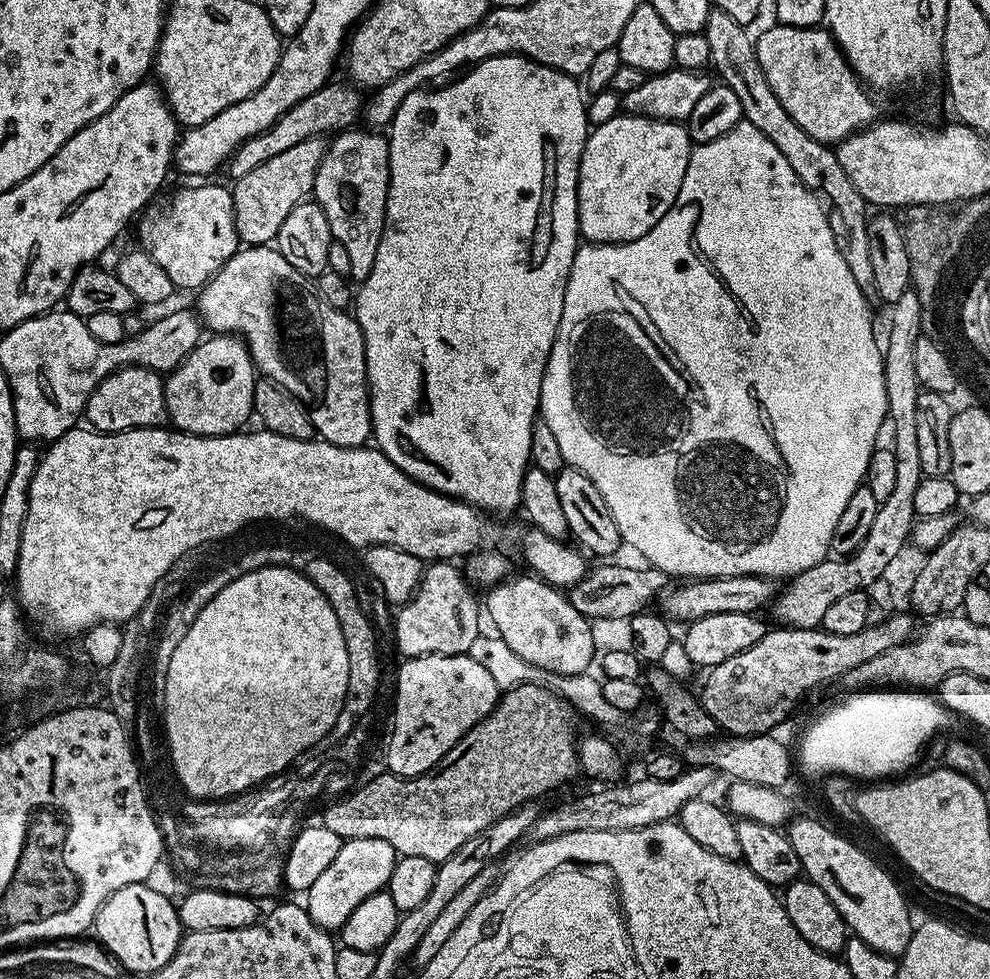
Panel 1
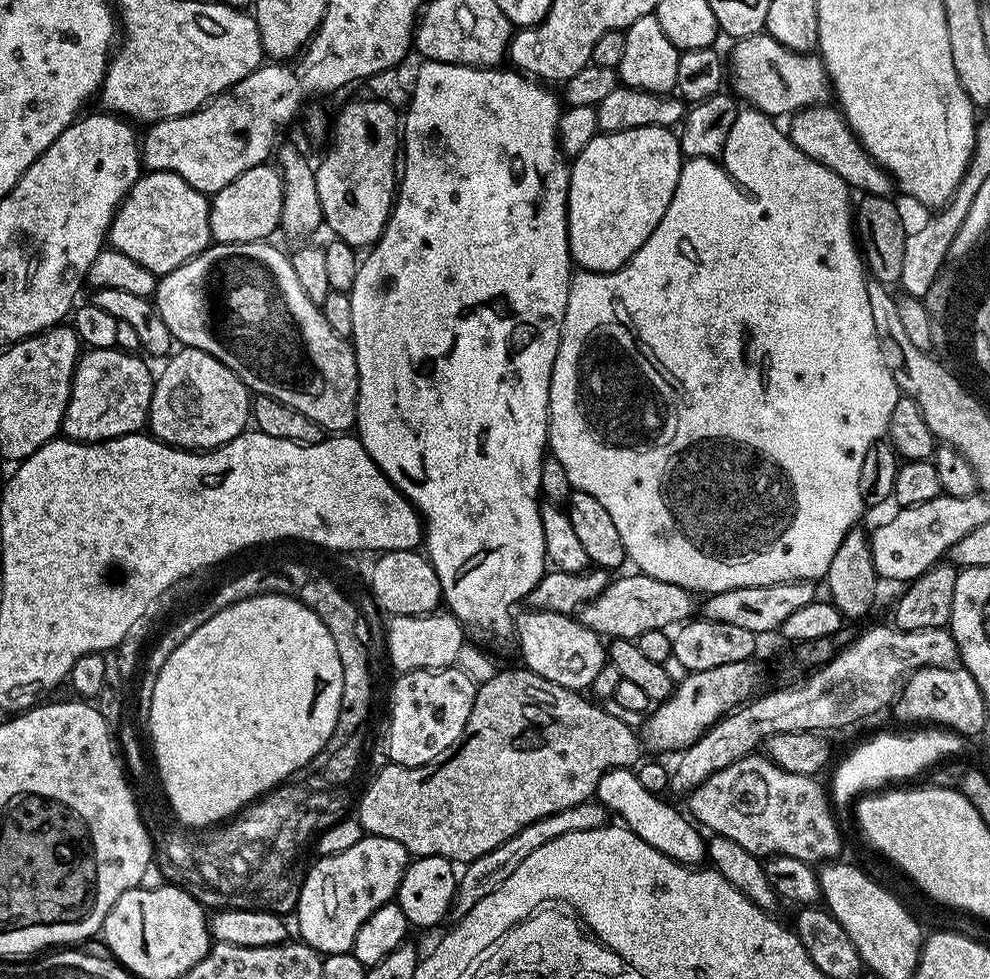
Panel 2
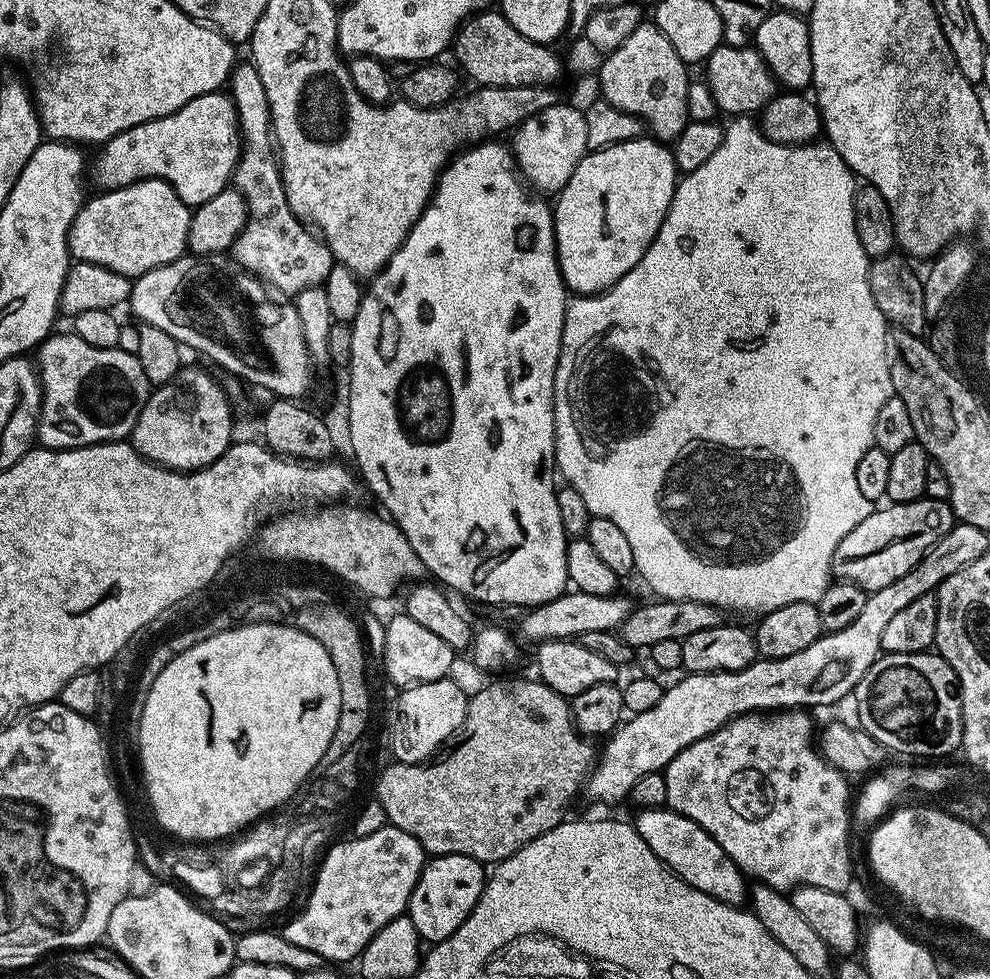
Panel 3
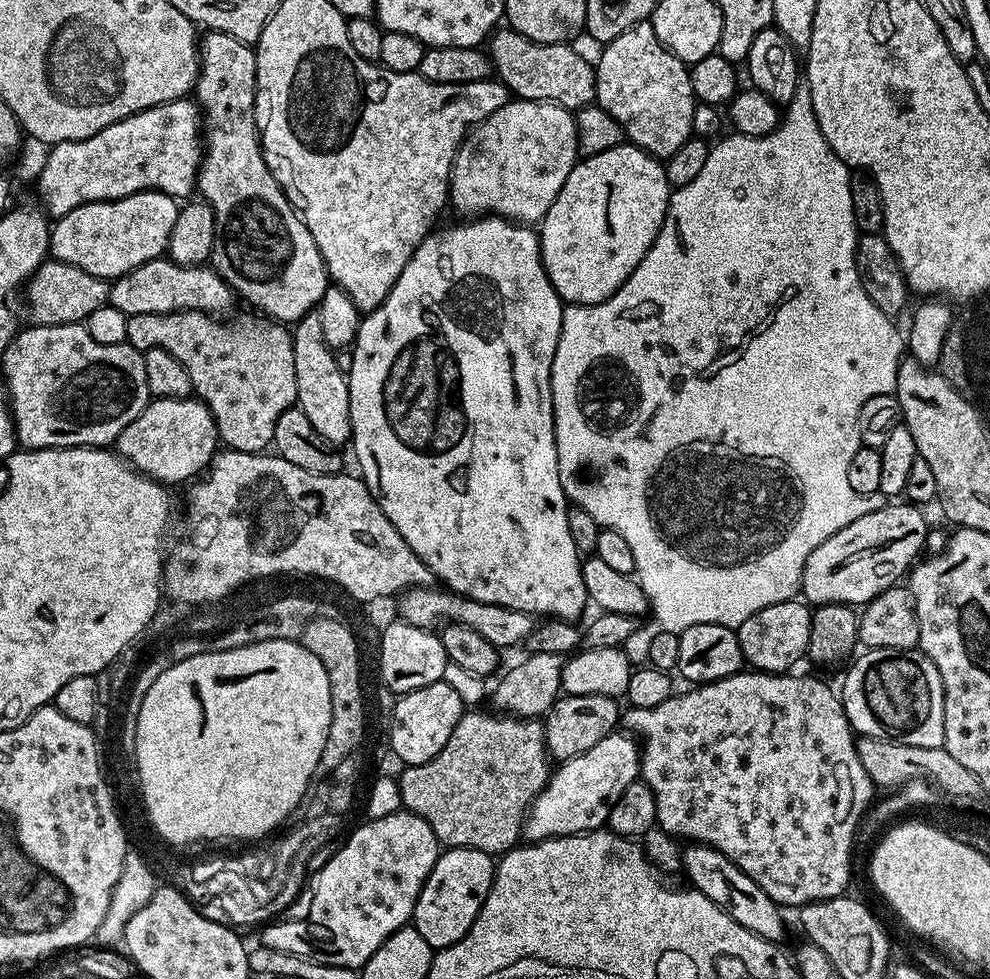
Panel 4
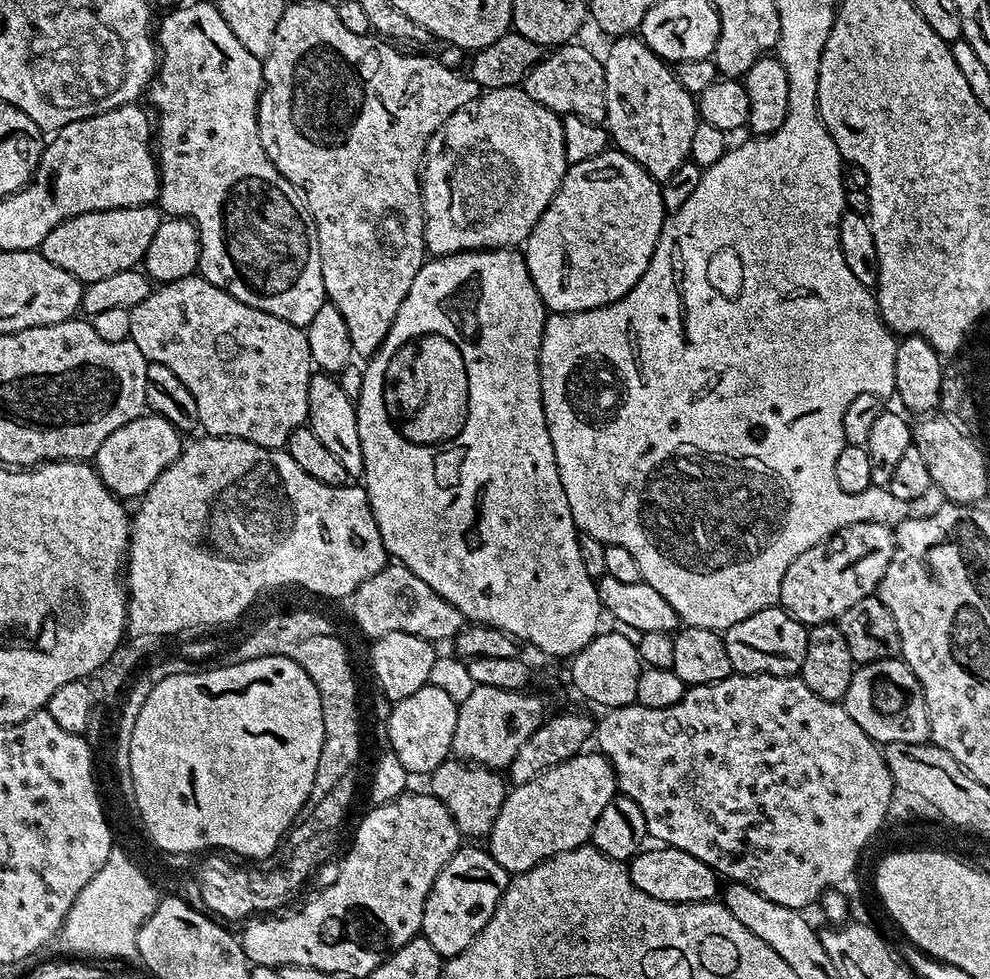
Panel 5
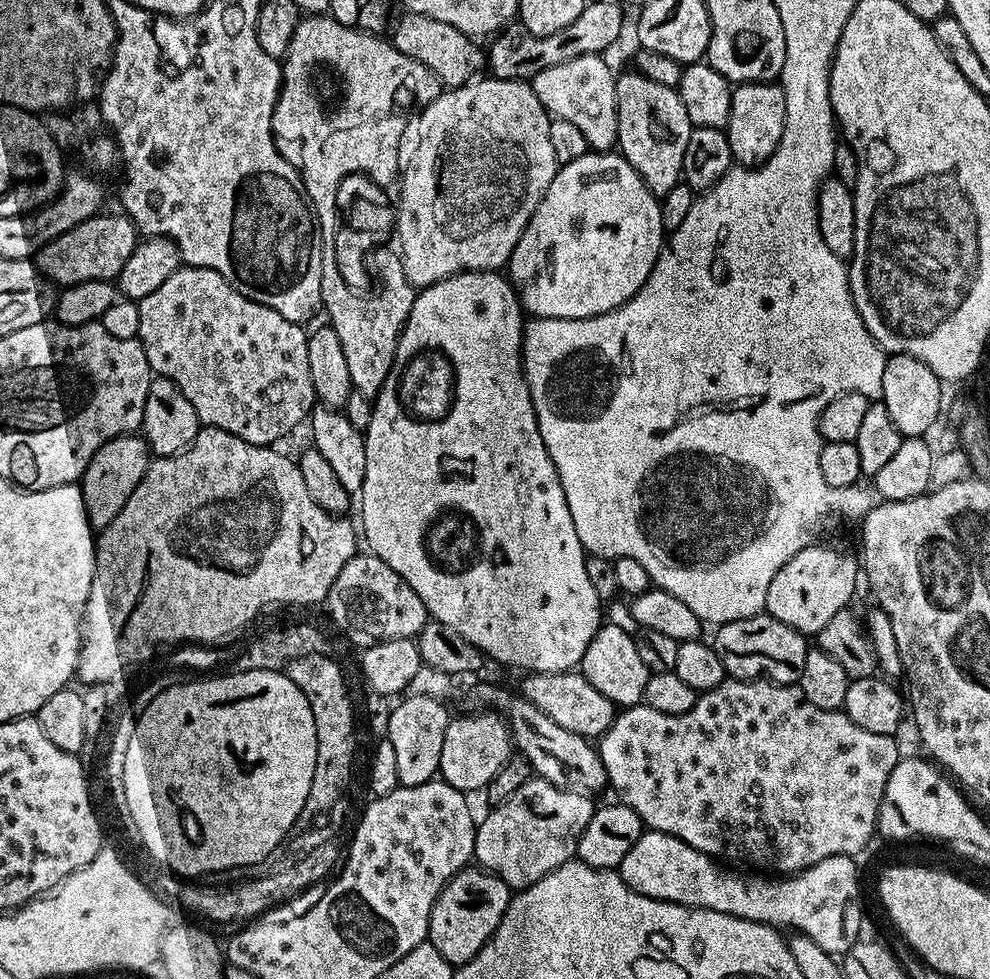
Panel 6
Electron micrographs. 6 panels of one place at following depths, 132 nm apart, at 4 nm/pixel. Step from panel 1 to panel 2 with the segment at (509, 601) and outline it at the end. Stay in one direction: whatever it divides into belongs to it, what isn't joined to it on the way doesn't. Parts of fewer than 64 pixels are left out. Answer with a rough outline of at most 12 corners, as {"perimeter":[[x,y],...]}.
{"perimeter":[[524,610],[523,667],[591,689],[605,641],[572,614]]}

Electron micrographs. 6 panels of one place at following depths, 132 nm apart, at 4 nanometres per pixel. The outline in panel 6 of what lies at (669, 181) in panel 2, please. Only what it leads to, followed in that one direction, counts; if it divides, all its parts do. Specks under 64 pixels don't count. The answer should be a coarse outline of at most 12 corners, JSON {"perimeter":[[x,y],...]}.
{"perimeter":[[615,151],[557,167],[506,272],[529,317],[615,312],[666,233]]}

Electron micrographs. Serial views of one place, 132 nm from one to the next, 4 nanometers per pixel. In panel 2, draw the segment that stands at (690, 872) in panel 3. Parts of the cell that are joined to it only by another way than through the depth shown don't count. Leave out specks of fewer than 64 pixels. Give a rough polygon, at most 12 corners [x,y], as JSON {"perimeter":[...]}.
{"perimeter":[[633,769],[602,774],[595,799],[642,842],[705,863],[701,829],[643,788]]}

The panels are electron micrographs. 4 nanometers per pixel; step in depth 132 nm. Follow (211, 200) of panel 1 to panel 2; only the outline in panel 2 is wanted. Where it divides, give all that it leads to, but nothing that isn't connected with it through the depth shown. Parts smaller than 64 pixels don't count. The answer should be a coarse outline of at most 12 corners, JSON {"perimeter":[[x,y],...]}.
{"perimeter":[[145,171],[107,243],[158,278],[213,243],[209,197]]}

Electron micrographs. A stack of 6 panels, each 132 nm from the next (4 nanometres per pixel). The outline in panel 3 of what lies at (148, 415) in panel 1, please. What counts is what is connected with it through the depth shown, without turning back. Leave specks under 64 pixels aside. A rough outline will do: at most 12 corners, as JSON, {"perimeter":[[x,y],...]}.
{"perimeter":[[71,330],[38,345],[46,448],[131,437],[150,395],[134,352]]}

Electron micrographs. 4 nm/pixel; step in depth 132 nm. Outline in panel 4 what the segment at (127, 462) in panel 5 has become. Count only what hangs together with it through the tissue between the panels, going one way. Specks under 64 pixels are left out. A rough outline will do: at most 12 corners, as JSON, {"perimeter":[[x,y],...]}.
{"perimeter":[[152,398],[114,448],[173,486],[218,451],[198,398]]}

